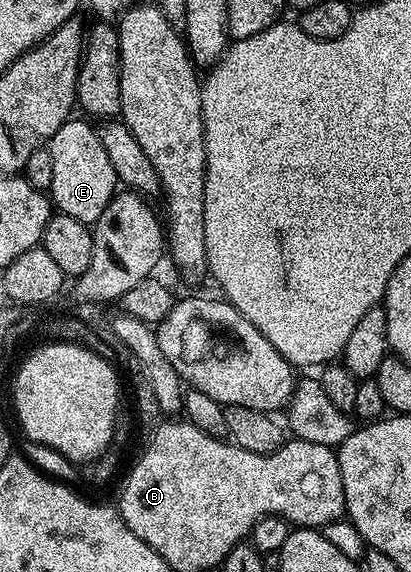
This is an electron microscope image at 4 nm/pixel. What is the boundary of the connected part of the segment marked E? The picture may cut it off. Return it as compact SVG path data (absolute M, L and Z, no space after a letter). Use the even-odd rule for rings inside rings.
M72 117L65 125L61 125L61 129L57 129L57 133L53 133L49 144L53 157L49 198L58 214L93 225L116 196L117 180L113 173L113 161L109 161L109 153L105 153L105 145L101 145L98 130L94 126L91 128L86 118L83 119Z

